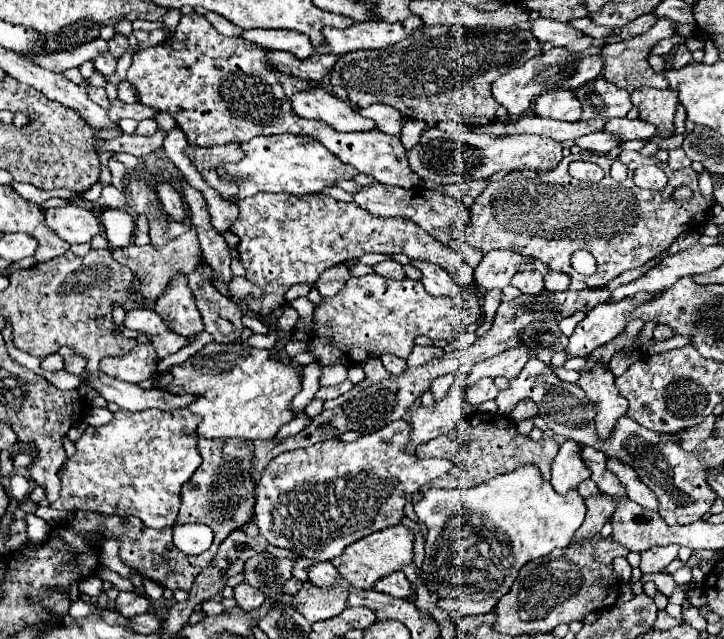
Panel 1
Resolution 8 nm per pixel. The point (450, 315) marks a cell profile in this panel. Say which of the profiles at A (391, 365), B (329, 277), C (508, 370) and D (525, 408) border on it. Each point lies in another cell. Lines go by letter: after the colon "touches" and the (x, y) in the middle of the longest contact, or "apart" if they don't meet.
A: touches (392, 356)
B: touches (339, 289)
C: apart
D: apart

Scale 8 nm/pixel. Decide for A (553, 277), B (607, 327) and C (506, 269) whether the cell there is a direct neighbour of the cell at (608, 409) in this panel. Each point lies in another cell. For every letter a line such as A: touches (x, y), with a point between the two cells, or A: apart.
A: apart
B: touches (576, 357)
C: apart

